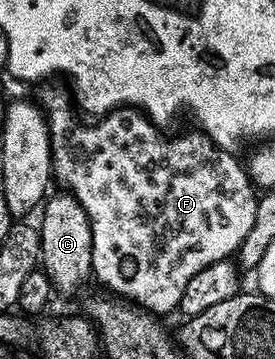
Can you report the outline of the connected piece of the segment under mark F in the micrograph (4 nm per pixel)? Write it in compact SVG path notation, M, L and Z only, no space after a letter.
M46 87L36 96L37 102L43 111L46 112L46 121L50 125L50 156L54 162L52 172L53 178L62 182L61 186L80 201L84 213L88 213L88 221L92 229L92 275L99 279L105 290L111 296L137 303L146 311L152 311L159 317L166 317L170 310L177 308L184 297L184 289L188 286L188 281L200 273L200 269L208 269L221 259L230 259L231 256L241 248L242 243L248 237L248 232L252 229L252 220L256 217L256 205L258 195L255 184L252 182L247 168L238 164L237 154L220 149L213 143L209 135L202 134L201 130L193 129L187 135L178 135L175 139L169 139L166 135L161 135L159 124L150 122L141 110L129 105L119 107L101 116L97 121L86 121L90 123L78 123L74 127L74 115L76 107L72 102L72 95L69 90L62 87Z

